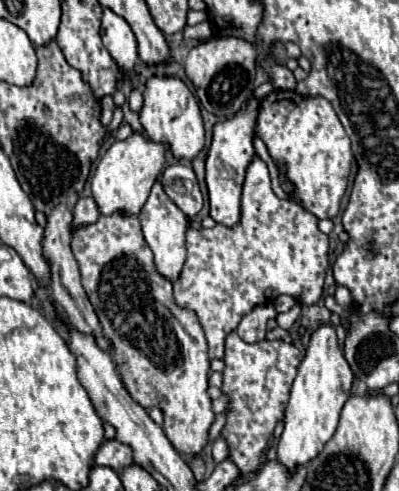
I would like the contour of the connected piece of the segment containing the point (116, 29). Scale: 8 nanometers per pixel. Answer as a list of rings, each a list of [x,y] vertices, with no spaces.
[[[103,8],[101,38],[103,38],[103,46],[109,50],[109,54],[119,66],[119,76],[123,78],[139,58],[137,40],[131,26],[109,8]]]

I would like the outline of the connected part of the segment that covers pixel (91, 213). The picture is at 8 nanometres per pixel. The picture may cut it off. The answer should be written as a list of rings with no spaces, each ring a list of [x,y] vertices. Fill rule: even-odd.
[[[91,196],[79,198],[75,204],[75,214],[73,214],[73,226],[87,226],[89,222],[95,222],[99,218],[99,208],[97,202]]]

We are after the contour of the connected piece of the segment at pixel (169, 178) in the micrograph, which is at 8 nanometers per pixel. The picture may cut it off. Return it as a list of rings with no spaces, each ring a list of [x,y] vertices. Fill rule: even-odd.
[[[175,162],[167,166],[161,174],[161,184],[165,194],[179,206],[185,216],[197,216],[203,208],[203,196],[195,178],[195,172],[185,162]]]

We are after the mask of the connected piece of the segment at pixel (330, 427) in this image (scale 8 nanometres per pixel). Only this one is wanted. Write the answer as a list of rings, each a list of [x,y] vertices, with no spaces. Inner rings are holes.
[[[321,322],[317,330],[311,332],[301,364],[297,366],[297,376],[291,386],[291,398],[285,408],[285,430],[277,446],[277,460],[293,470],[299,464],[311,462],[333,436],[339,412],[347,402],[353,386],[353,372],[343,358],[333,324]]]

